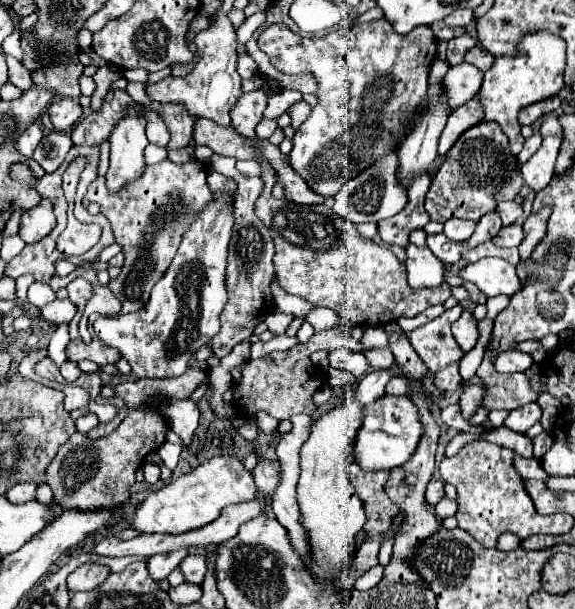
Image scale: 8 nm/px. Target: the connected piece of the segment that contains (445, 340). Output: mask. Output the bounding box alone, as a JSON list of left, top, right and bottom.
[405,305,465,373]

